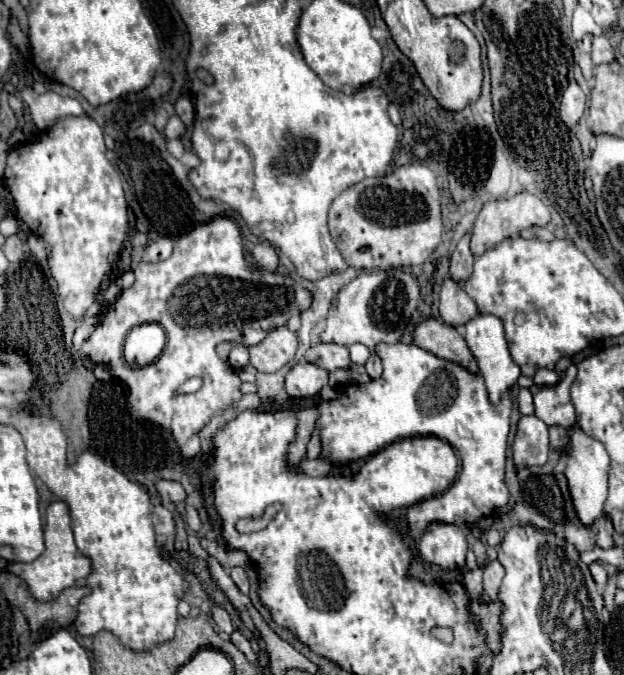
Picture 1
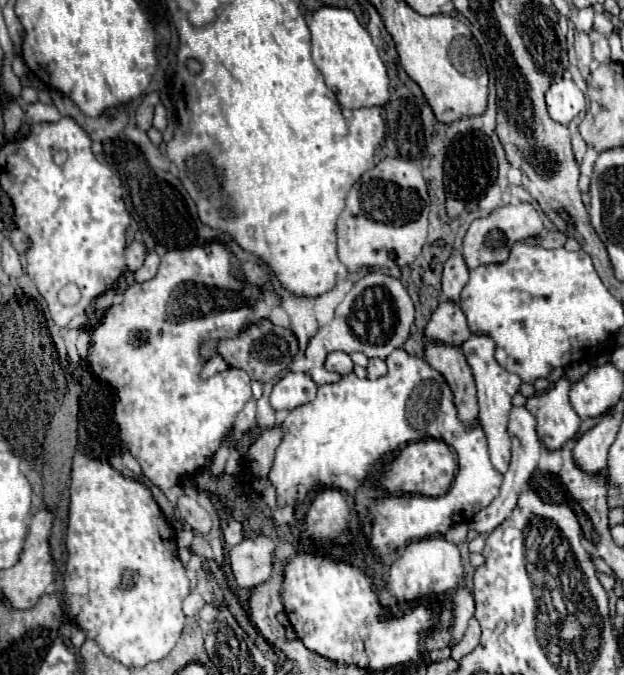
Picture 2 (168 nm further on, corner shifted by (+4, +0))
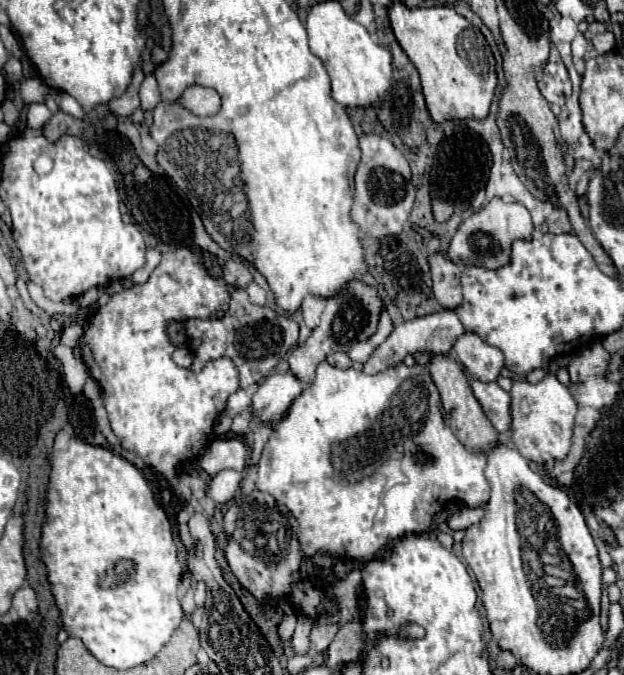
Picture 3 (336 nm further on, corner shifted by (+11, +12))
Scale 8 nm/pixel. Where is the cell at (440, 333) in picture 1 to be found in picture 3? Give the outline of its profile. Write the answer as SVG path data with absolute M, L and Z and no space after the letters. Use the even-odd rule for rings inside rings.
M433 354L431 362L429 362L429 372L433 376L435 386L439 388L441 400L443 400L443 408L451 420L451 428L455 432L455 436L465 444L465 448L473 450L473 452L485 452L491 446L495 446L499 442L499 434L493 428L493 424L489 424L489 418L485 416L479 400L473 396L469 378L465 374L463 364L449 354Z

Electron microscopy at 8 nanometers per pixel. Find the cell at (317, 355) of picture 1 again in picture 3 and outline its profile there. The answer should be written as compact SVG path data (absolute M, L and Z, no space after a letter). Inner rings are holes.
M333 352L333 354L329 354L327 362L333 364L333 366L337 366L337 368L351 368L353 366L351 358L345 352Z

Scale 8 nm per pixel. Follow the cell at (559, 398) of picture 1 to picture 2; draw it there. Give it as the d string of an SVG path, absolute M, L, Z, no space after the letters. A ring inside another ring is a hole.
M560 378L550 390L528 398L526 408L536 418L536 432L542 448L548 452L560 450L562 444L576 436L580 430L580 416L568 398L570 382Z

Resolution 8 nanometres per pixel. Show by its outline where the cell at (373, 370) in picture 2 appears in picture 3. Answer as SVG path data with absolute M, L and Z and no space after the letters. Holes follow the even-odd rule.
M441 310L441 312L433 312L433 314L425 314L419 318L413 318L409 322L397 322L395 330L391 332L391 336L385 340L385 344L377 346L373 350L373 356L365 362L365 372L367 374L377 374L387 370L387 366L395 366L397 362L403 362L405 352L415 354L415 352L431 352L431 354L447 354L451 350L451 346L455 344L455 340L465 332L463 324L459 322L455 310Z

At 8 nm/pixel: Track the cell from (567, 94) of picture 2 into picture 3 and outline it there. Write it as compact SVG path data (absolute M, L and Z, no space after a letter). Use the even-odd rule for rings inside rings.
M547 62L539 80L539 90L551 104L565 106L571 96L571 80L563 62Z

